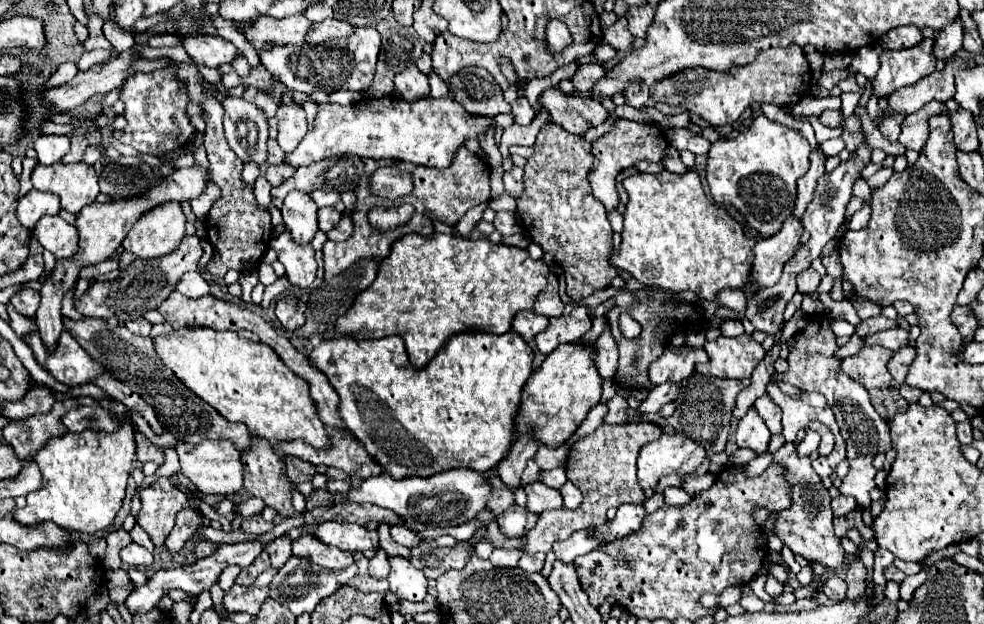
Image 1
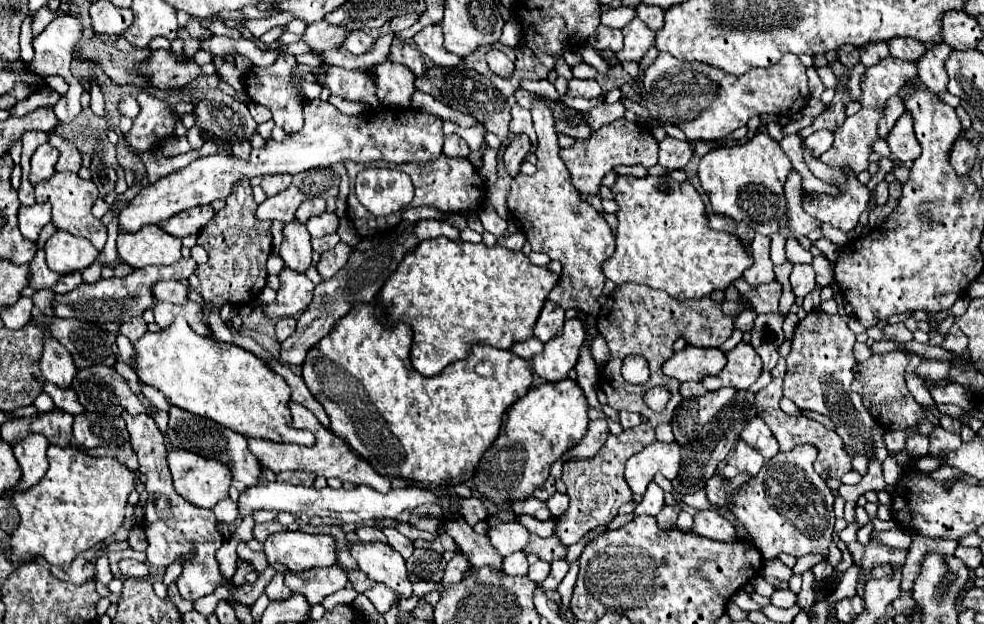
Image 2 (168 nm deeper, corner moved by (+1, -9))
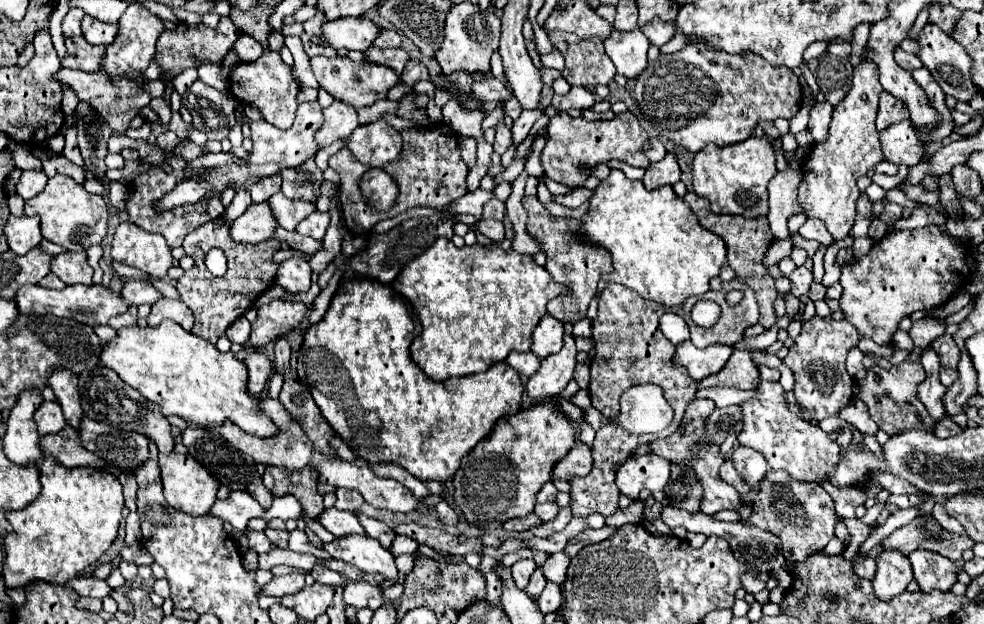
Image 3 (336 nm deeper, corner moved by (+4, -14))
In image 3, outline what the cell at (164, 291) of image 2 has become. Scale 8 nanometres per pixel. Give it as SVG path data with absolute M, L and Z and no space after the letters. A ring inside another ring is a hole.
M126 280L122 284L120 294L126 304L134 304L134 306L154 304L158 298L162 298L162 294L146 280Z

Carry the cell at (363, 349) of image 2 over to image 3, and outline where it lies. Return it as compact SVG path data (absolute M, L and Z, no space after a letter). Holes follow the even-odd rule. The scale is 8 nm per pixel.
M344 280L338 284L332 300L330 300L330 306L324 314L324 318L318 322L318 324L312 324L306 334L304 334L304 342L300 346L300 352L298 352L298 380L302 384L308 384L318 408L322 410L322 416L332 424L334 432L338 432L338 436L352 448L352 452L374 464L374 462L396 462L400 464L404 470L408 470L412 476L416 476L418 480L436 480L436 482L446 482L450 480L456 470L460 468L460 460L482 440L486 438L494 424L502 418L502 416L508 416L508 414L516 414L520 410L520 402L522 402L522 382L520 382L520 376L516 376L516 370L514 368L508 368L506 362L500 362L500 364L494 364L492 368L488 368L486 372L480 372L480 374L468 374L468 376L462 376L462 378L448 378L444 382L434 382L432 378L428 378L410 358L410 352L406 348L406 342L412 342L416 338L416 332L422 330L420 322L416 326L412 314L412 304L404 298L404 296L398 296L398 292L388 286L388 284L380 284L376 280Z

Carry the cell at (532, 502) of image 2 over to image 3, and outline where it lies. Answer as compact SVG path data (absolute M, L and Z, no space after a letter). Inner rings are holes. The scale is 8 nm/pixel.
M528 514L524 518L512 518L512 520L508 520L504 524L504 530L506 532L526 532L526 530L530 530L536 524L540 524L540 520L534 514Z

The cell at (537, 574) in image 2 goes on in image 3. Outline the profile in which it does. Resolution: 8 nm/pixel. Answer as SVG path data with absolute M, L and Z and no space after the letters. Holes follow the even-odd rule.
M556 552L556 554L552 554L544 562L542 572L544 572L544 576L546 576L548 582L562 584L564 582L564 576L566 576L566 570L568 570L568 564L570 564L570 556L564 554L564 552Z

